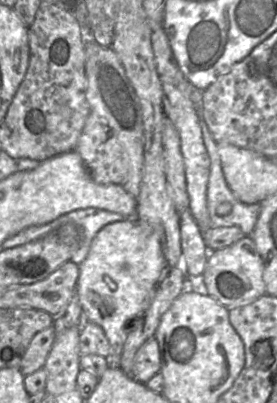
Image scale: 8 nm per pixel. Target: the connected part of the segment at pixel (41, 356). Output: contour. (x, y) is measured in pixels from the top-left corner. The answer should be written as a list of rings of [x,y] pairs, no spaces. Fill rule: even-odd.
[[[53,325],[36,333],[24,353],[19,371],[27,376],[44,368],[56,337]]]

